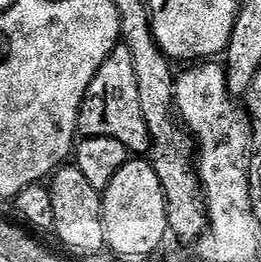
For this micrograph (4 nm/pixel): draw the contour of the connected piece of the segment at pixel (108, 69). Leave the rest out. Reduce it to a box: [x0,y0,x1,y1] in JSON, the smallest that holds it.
[76,43,152,154]

